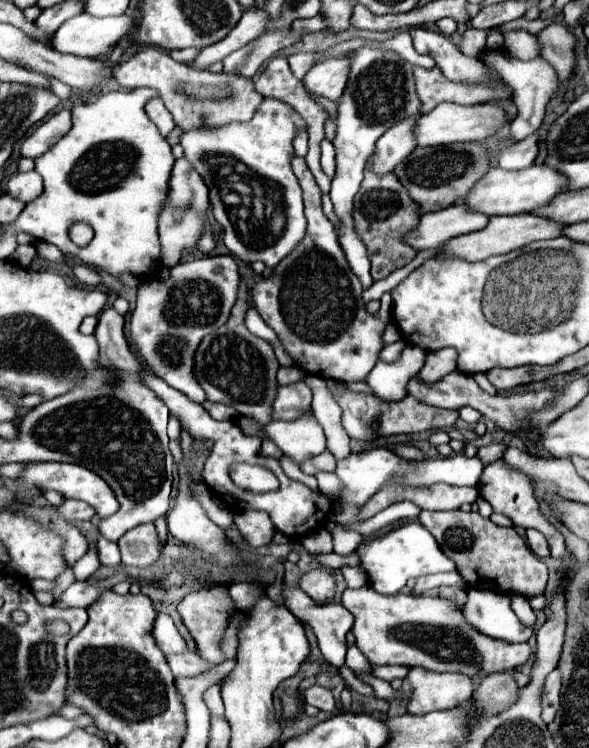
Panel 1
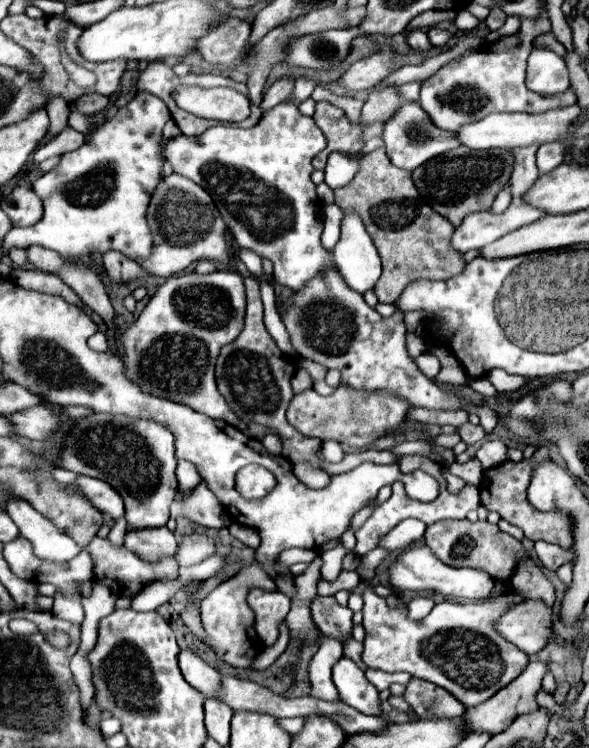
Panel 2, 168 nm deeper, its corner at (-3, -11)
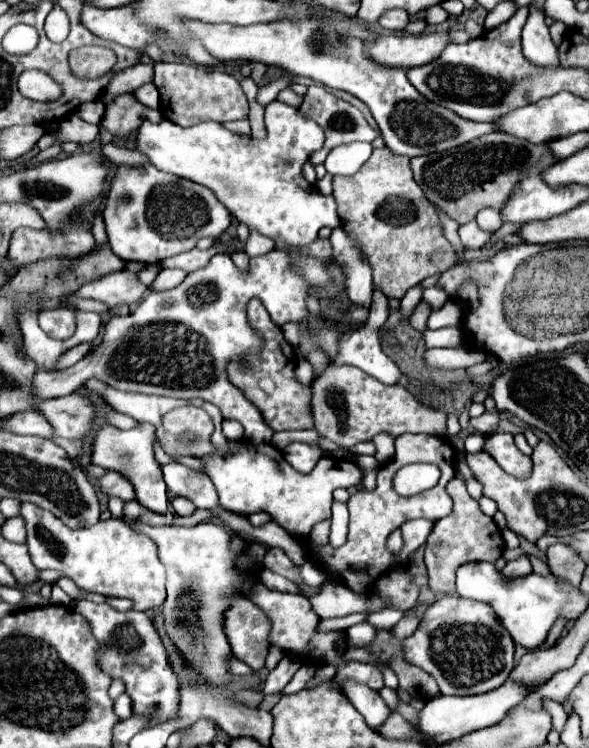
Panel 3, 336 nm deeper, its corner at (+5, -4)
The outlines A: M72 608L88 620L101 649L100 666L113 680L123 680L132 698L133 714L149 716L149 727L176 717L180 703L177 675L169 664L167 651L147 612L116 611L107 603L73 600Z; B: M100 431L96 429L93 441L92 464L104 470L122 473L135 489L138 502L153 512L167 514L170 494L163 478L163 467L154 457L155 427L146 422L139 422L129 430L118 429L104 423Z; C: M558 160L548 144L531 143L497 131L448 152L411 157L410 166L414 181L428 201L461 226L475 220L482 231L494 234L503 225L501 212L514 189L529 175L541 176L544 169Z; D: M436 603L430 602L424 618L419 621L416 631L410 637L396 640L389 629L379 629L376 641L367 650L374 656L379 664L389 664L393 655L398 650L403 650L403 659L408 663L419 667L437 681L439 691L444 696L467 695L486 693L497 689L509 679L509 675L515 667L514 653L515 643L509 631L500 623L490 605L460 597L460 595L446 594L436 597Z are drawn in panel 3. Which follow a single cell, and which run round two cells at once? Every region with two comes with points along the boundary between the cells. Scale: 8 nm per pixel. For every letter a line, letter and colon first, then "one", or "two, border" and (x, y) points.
A: one
B: one
C: two, border (500, 212), (493, 207), (486, 207), (475, 216), (475, 219)
D: one

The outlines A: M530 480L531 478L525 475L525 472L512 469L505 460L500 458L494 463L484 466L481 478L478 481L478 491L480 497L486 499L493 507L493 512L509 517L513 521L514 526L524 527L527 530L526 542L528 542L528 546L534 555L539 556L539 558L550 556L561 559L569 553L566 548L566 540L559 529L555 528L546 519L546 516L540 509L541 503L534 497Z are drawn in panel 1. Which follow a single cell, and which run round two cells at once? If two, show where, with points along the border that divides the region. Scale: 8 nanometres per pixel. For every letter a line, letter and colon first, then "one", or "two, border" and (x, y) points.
A: two, border (526, 529), (532, 527), (545, 537), (550, 555)

